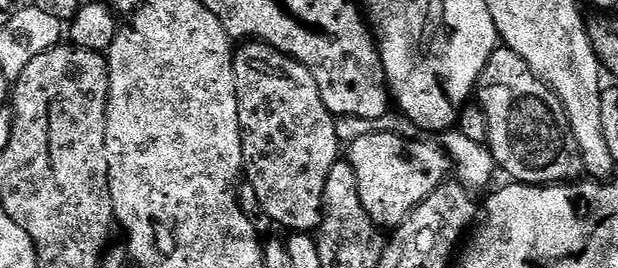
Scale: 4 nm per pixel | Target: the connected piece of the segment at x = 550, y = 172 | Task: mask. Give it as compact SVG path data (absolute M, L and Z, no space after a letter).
M497 47L495 51L490 55L490 59L486 63L486 67L482 71L480 76L480 84L478 86L478 104L480 110L486 115L488 120L488 126L490 127L490 139L488 140L487 147L492 151L493 159L496 160L497 166L501 170L504 169L509 173L513 182L521 185L558 185L561 183L571 183L584 173L584 160L578 149L578 139L574 137L574 131L570 127L568 122L568 116L564 110L564 105L560 102L560 97L552 90L549 85L545 85L541 77L536 77L530 71L530 67L523 61L521 57L514 51L505 49L503 47Z

